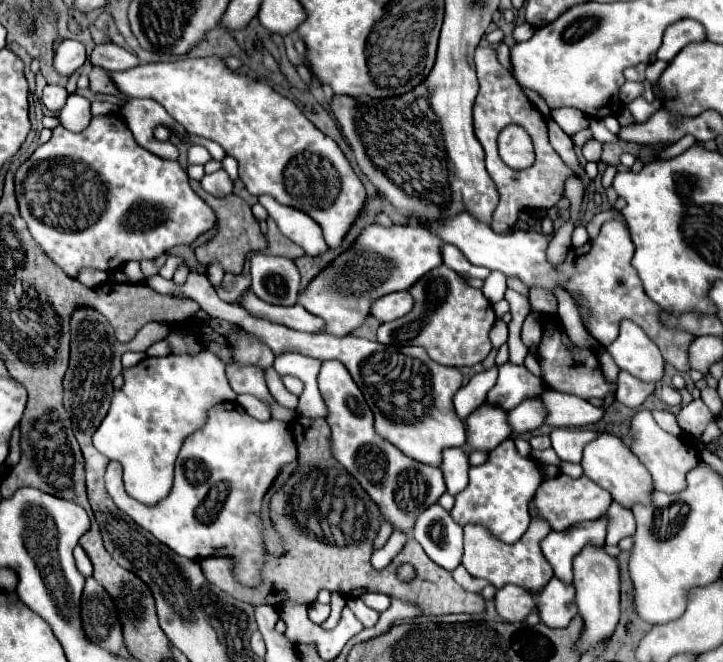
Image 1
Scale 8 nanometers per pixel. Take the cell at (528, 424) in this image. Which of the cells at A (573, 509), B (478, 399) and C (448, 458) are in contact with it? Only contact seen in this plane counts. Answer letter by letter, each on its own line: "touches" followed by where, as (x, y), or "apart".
A: apart
B: apart
C: apart

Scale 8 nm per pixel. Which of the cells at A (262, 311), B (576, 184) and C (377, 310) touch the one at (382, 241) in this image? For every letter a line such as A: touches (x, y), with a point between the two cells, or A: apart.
A: touches (314, 314)
B: apart
C: touches (384, 295)

